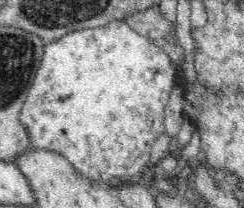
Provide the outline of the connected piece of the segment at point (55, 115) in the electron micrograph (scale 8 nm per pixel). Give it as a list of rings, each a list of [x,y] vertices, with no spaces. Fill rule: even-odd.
[[[112,19],[105,26],[75,30],[75,32],[65,34],[63,38],[45,43],[41,62],[33,74],[32,84],[22,105],[21,114],[19,114],[21,123],[29,131],[28,148],[45,149],[59,153],[79,171],[79,174],[96,182],[105,182],[121,176],[138,179],[148,168],[151,146],[155,144],[155,140],[159,139],[164,132],[165,106],[167,106],[171,91],[175,88],[174,77],[176,73],[177,69],[174,68],[171,59],[167,57],[167,53],[157,43],[153,43],[147,37],[135,32],[125,23],[125,20]]]

